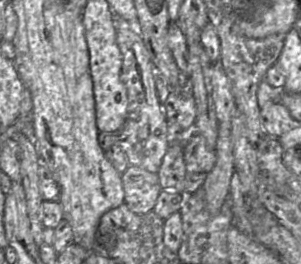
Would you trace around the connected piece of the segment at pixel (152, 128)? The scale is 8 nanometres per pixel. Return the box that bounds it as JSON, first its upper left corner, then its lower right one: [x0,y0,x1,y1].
[115,17,170,173]

